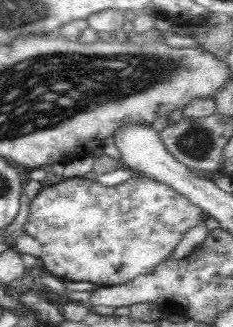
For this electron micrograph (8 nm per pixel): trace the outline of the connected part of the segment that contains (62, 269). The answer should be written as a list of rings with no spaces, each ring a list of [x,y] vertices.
[[[135,174],[115,187],[105,187],[86,177],[74,177],[42,187],[30,200],[29,215],[22,230],[41,244],[41,259],[45,270],[62,281],[90,282],[99,287],[119,286],[134,278],[150,274],[172,252],[185,232],[206,219],[206,214],[189,199],[169,186],[151,178]]]

